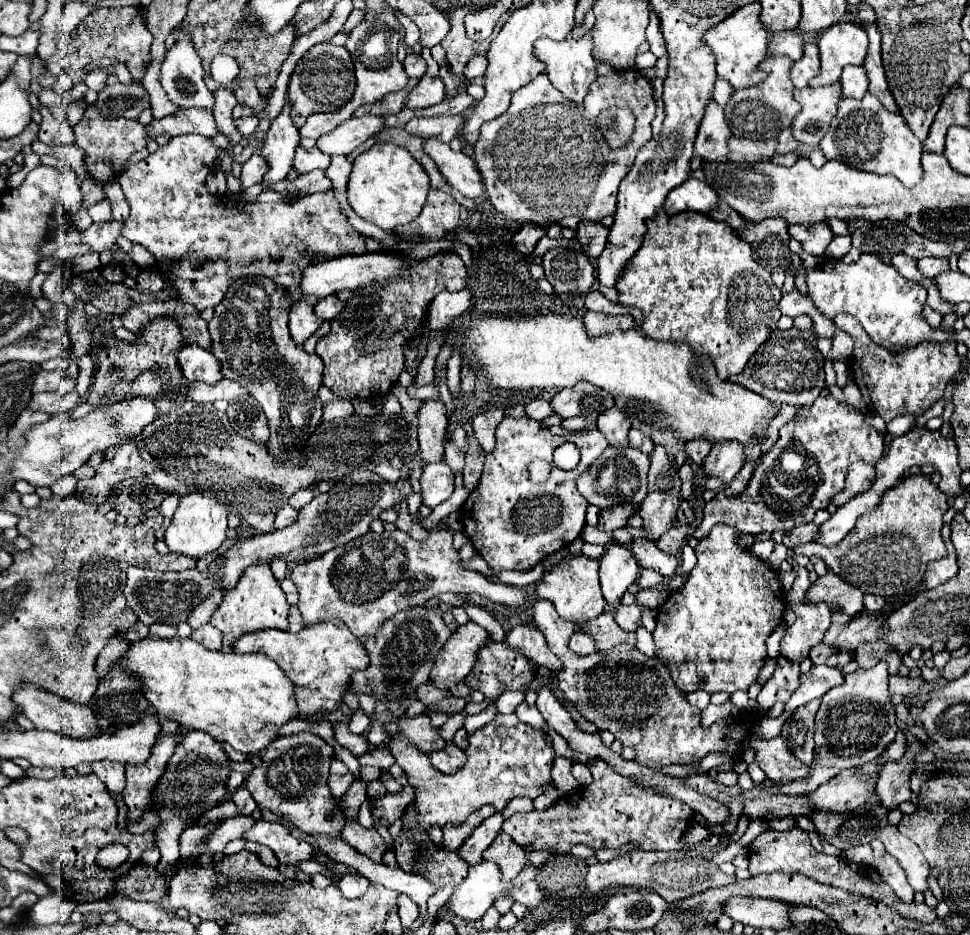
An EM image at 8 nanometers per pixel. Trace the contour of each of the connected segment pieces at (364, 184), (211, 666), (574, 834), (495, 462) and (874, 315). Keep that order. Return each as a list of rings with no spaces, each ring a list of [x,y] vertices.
[[[376,143],[372,149],[360,153],[352,165],[348,181],[348,203],[364,221],[390,231],[394,227],[412,223],[420,215],[428,191],[428,173],[404,147]]]
[[[148,635],[140,641],[130,643],[130,647],[120,655],[118,665],[142,683],[144,697],[160,717],[172,719],[188,729],[206,731],[216,741],[226,741],[236,751],[242,751],[246,755],[256,755],[264,751],[276,737],[276,731],[286,721],[298,715],[290,679],[282,673],[282,669],[278,669],[278,665],[274,665],[274,661],[270,661],[270,657],[262,653],[238,655],[238,653],[210,651],[194,639],[180,639],[180,637],[160,639]]]
[[[592,759],[588,767],[592,771],[590,785],[562,795],[546,811],[512,815],[504,821],[502,831],[506,829],[520,847],[530,845],[534,851],[546,849],[552,853],[568,853],[576,843],[592,849],[620,849],[622,845],[634,843],[644,851],[680,851],[692,847],[682,841],[684,831],[688,829],[688,819],[692,817],[688,805],[630,783],[630,779],[612,771],[604,761]]]
[[[526,415],[522,419],[504,417],[498,425],[496,447],[486,457],[482,479],[460,507],[462,531],[492,571],[530,571],[542,557],[560,551],[580,537],[586,525],[588,501],[578,493],[574,481],[606,449],[606,437],[602,437],[598,429],[592,429],[570,433],[566,435],[566,441],[576,443],[582,453],[578,467],[572,471],[552,467],[550,481],[536,485],[528,479],[528,463],[532,459],[552,461],[552,453],[562,445],[562,437],[554,437],[540,421]]]
[[[864,253],[858,263],[852,265],[836,259],[826,261],[818,269],[808,269],[806,283],[816,307],[828,319],[832,319],[840,311],[856,317],[870,339],[884,349],[910,349],[920,345],[922,341],[942,343],[952,337],[952,333],[934,329],[924,321],[922,307],[926,301],[926,289],[916,281],[904,279],[892,265],[882,263],[874,255]]]

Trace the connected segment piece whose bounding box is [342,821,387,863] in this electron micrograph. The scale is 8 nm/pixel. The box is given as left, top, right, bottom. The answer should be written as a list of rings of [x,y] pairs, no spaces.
[[[346,821],[346,827],[342,831],[342,839],[346,843],[350,843],[358,853],[368,855],[372,861],[382,861],[383,854],[387,850],[385,840],[378,834],[378,831],[372,829],[364,829],[358,823]]]

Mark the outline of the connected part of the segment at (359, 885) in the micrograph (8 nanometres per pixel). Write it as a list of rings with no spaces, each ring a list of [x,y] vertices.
[[[346,873],[338,881],[338,887],[340,887],[340,891],[344,893],[346,899],[356,899],[356,897],[362,897],[366,893],[368,879],[362,877],[362,875],[350,875],[350,873]]]

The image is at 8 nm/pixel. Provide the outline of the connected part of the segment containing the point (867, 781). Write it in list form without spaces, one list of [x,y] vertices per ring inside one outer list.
[[[882,755],[862,769],[844,769],[838,777],[830,779],[826,785],[820,785],[818,791],[808,797],[814,801],[816,809],[830,809],[840,813],[854,811],[876,795],[874,787],[880,759]]]

